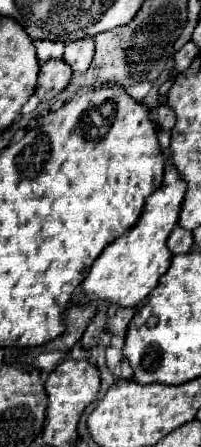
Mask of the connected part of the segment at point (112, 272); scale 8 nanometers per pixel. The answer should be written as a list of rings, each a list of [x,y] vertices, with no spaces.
[[[168,161],[162,187],[148,197],[146,207],[136,225],[122,233],[100,253],[86,279],[80,283],[82,293],[94,295],[96,299],[114,303],[118,307],[138,307],[146,299],[146,295],[158,285],[158,279],[166,273],[170,265],[172,253],[166,247],[166,239],[178,221],[184,191],[184,181],[176,173],[174,165]]]

